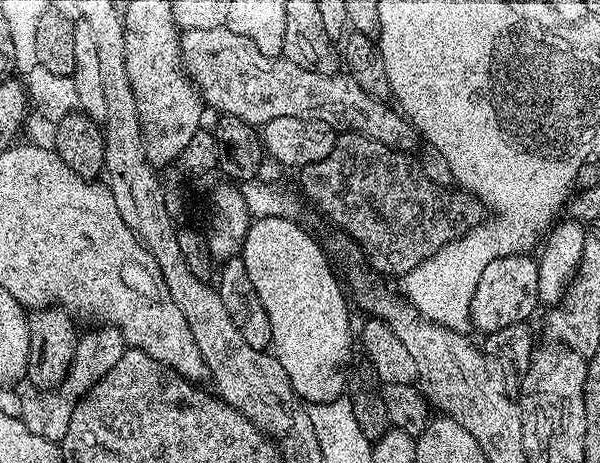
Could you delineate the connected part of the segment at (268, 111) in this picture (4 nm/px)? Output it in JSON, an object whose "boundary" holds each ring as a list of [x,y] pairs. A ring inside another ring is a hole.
{"boundary":[[[214,27],[210,31],[183,30],[180,34],[180,63],[196,86],[201,101],[209,110],[217,109],[217,114],[236,116],[255,127],[263,127],[266,123],[270,123],[270,119],[283,117],[310,119],[326,123],[337,131],[369,137],[386,147],[397,149],[400,153],[408,153],[412,148],[413,150],[417,148],[418,134],[408,118],[385,100],[366,94],[349,75],[340,77],[341,75],[315,73],[298,67],[298,63],[284,60],[283,56],[267,57],[248,37],[238,35],[226,27]]]}

